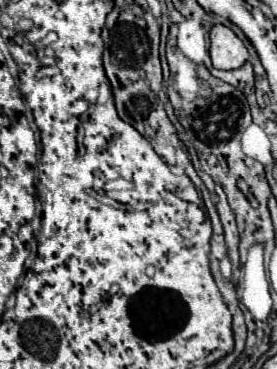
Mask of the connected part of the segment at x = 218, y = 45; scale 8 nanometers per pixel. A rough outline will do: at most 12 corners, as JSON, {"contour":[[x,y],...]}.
{"contour":[[225,25],[211,29],[209,53],[217,69],[239,69],[245,43]]}

